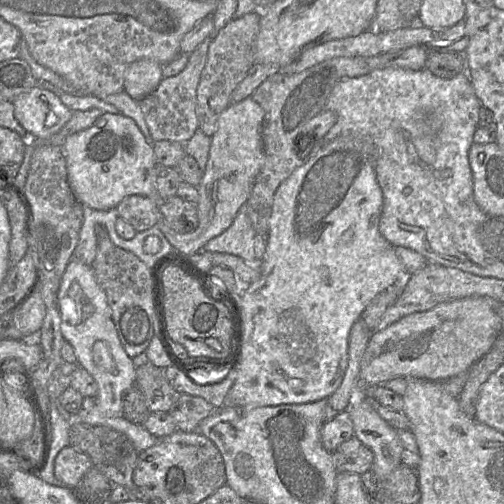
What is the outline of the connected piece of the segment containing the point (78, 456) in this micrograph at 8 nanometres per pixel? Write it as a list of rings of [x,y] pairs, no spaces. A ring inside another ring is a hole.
[[[68,445],[57,454],[54,473],[64,486],[73,489],[92,467],[86,453]]]

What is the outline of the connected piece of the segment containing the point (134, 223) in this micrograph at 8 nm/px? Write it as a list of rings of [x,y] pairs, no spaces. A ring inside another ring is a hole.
[[[131,195],[116,207],[118,216],[129,223],[136,232],[147,230],[160,219],[160,201],[141,195]]]

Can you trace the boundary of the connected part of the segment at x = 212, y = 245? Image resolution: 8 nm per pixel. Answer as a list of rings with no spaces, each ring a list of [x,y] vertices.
[[[243,204],[231,225],[220,235],[210,239],[203,251],[221,252],[238,256],[248,263],[257,263],[254,253],[255,230],[248,215],[248,205]]]

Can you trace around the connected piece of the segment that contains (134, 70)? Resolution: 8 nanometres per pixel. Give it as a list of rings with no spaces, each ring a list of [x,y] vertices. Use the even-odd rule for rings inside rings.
[[[140,59],[131,63],[125,72],[123,90],[139,102],[159,85],[163,66],[150,59]]]

